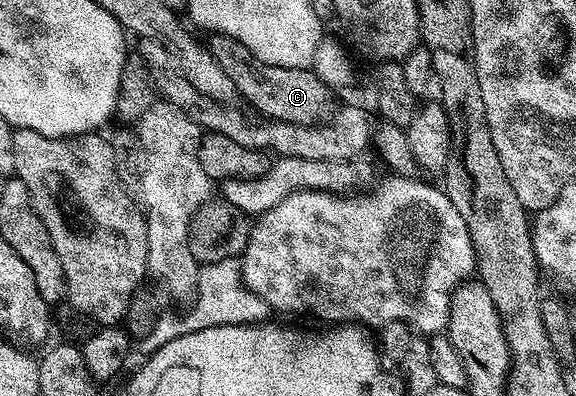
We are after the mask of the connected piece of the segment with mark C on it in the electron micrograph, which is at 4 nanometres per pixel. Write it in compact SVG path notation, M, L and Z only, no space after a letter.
M213 33L208 40L210 53L233 84L235 93L242 96L245 105L257 115L289 124L310 125L324 115L330 89L310 68L272 66L260 63L249 55L247 47L231 36Z

